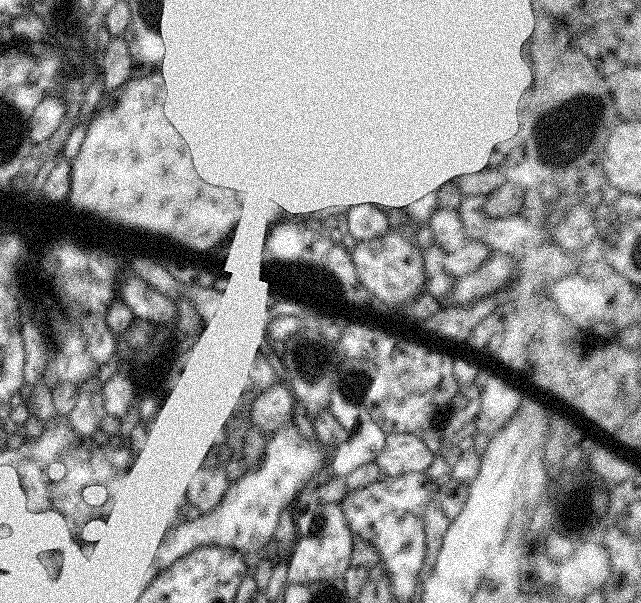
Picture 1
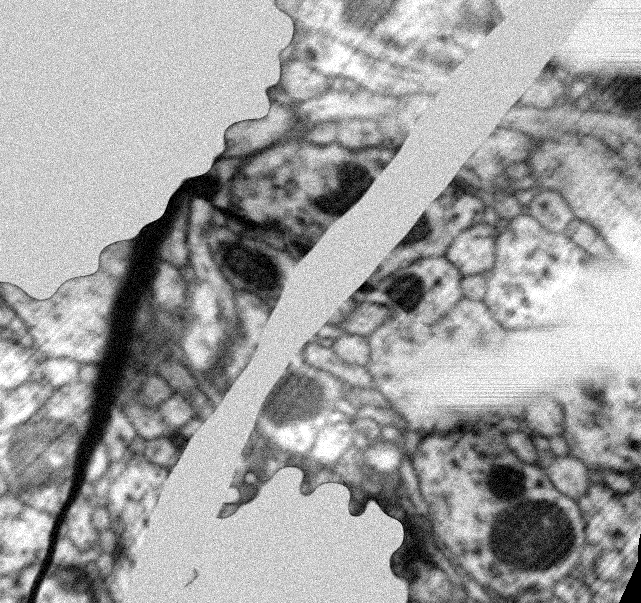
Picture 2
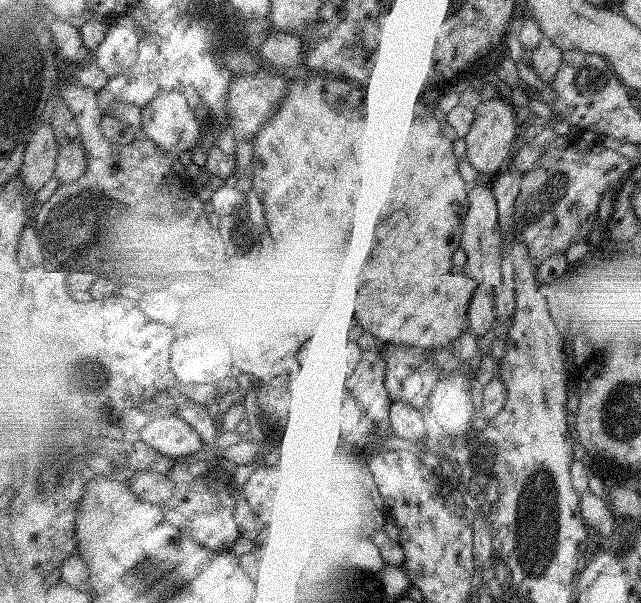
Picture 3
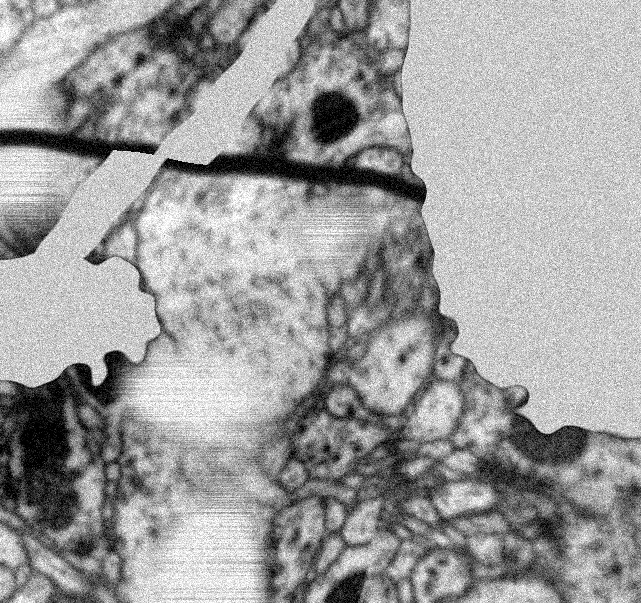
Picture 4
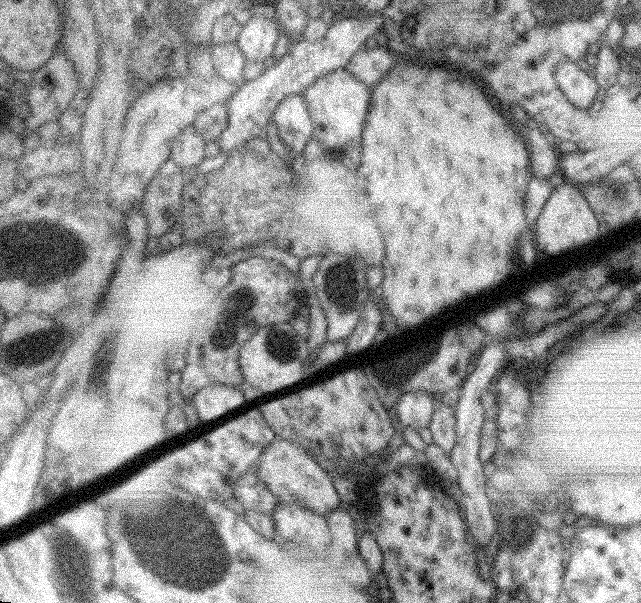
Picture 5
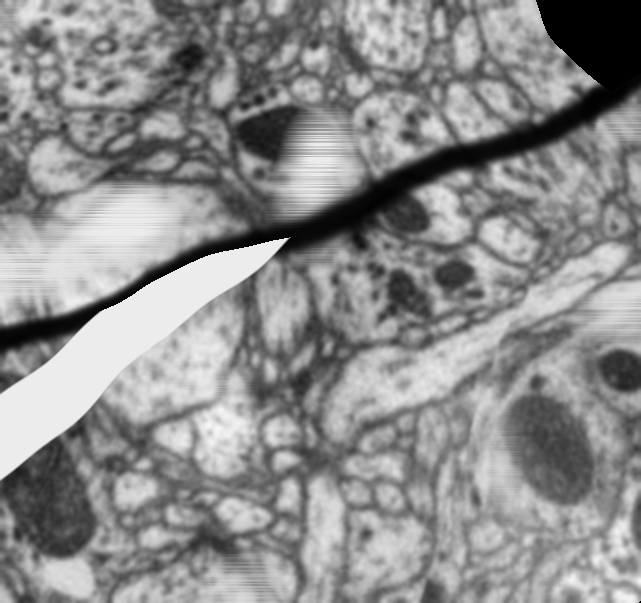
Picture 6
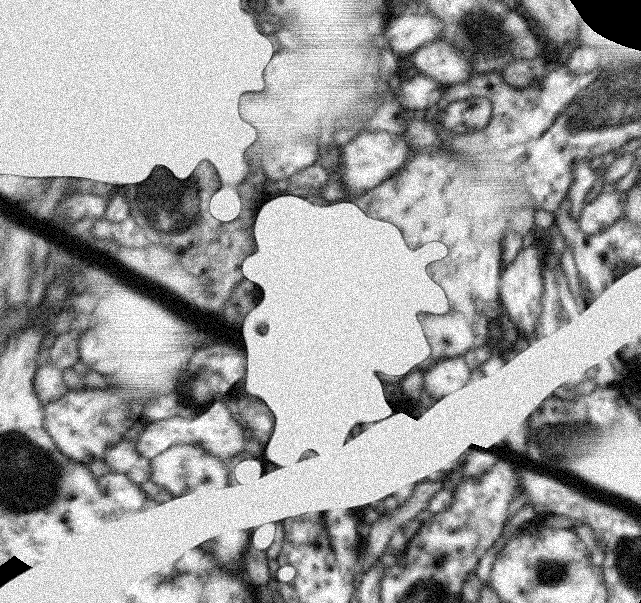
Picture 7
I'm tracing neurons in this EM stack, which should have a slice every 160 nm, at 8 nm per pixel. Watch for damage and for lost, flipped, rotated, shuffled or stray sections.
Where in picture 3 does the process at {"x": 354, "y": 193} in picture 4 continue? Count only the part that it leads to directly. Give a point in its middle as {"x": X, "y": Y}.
{"x": 244, "y": 238}

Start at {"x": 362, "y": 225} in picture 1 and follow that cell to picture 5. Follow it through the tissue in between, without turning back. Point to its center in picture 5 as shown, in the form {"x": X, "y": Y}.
{"x": 295, "y": 122}

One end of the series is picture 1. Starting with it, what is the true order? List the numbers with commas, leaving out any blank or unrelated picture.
1, 2, 6, 5, 7, 3, 4

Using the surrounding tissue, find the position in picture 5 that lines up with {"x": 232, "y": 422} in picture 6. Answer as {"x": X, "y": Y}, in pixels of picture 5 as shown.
{"x": 327, "y": 118}

